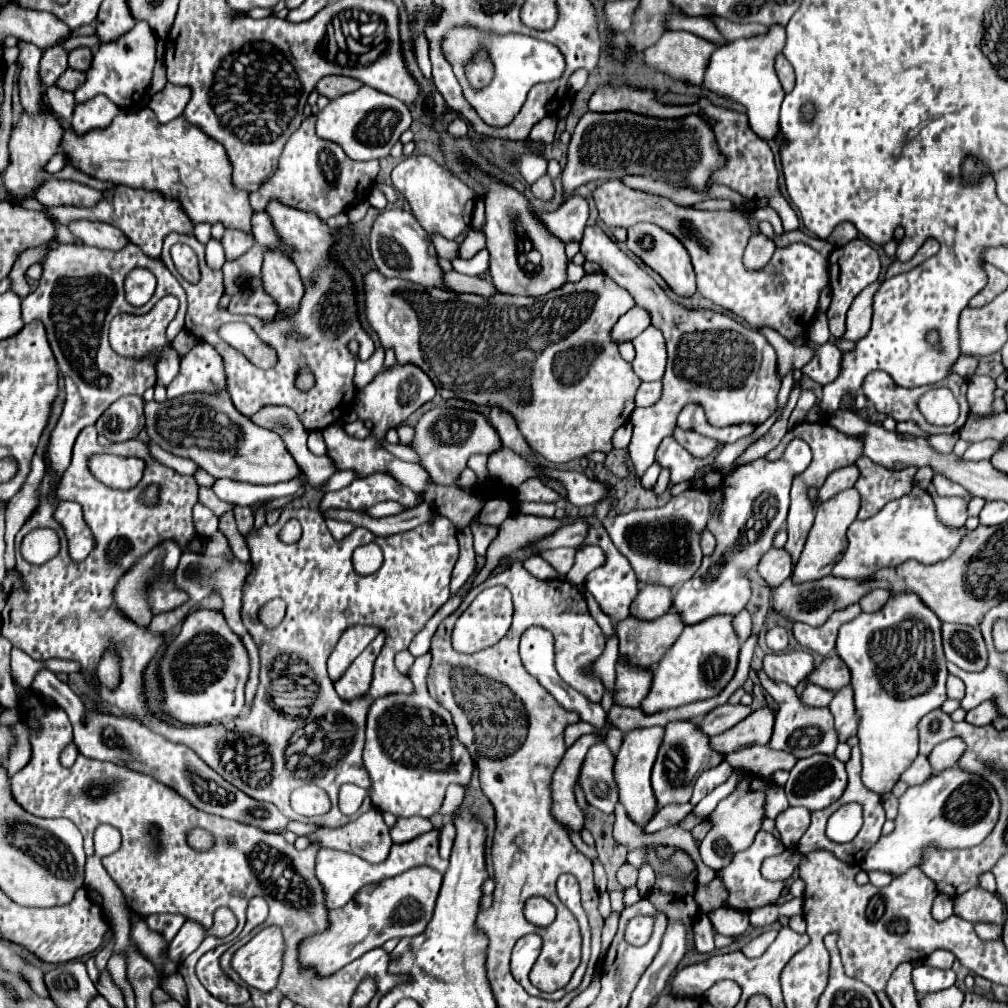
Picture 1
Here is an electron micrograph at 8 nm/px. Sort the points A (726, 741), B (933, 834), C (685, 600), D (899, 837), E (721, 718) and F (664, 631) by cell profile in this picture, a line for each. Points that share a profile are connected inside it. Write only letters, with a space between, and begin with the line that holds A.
A
B D
C
E
F

